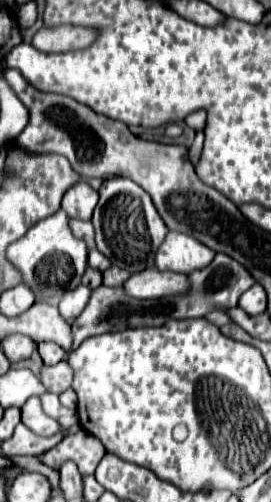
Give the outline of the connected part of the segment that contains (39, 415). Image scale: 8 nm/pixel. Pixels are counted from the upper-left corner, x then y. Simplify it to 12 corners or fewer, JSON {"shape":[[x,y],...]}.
{"shape":[[38,395],[22,407],[22,423],[38,435],[62,431]]}

